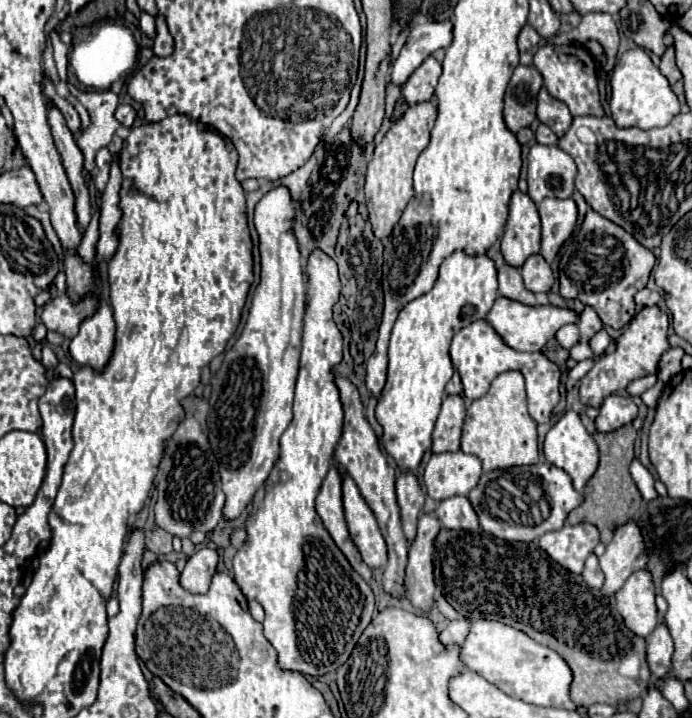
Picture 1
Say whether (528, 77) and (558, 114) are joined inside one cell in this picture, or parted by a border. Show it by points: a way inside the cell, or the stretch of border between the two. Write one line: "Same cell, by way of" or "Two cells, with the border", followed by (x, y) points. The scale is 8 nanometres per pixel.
Two cells, with the border (537, 118), (536, 108), (538, 103), (538, 94), (540, 93), (540, 90), (544, 87)

